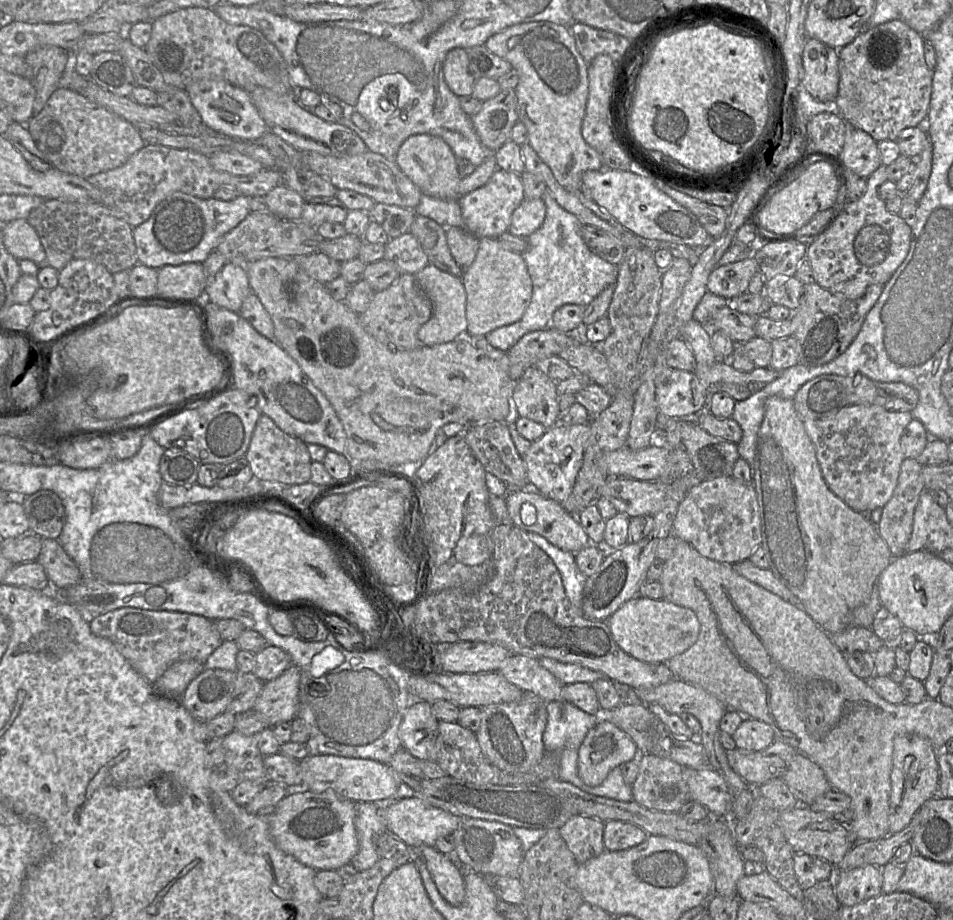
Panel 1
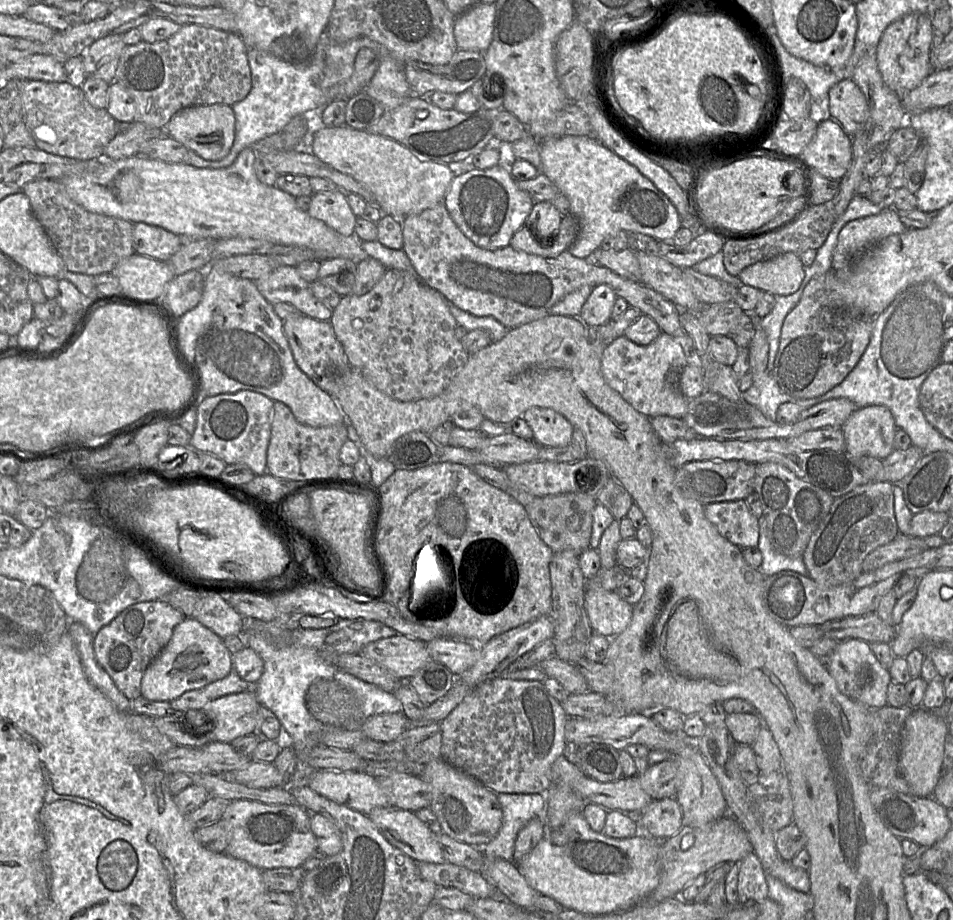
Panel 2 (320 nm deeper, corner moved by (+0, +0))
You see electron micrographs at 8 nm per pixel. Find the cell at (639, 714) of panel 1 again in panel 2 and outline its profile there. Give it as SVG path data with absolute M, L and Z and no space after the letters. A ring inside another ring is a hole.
M555 655L538 663L540 668L549 678L553 678L569 694L583 694L589 691L589 686L580 671L574 664L565 662Z

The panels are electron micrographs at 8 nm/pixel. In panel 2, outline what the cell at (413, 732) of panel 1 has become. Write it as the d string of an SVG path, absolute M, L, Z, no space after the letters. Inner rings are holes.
M390 713L371 716L361 731L368 739L388 743L396 740L407 728L408 719L403 713Z

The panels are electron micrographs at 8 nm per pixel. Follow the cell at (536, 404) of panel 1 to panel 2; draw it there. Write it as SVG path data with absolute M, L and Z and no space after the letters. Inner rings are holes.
M531 407L521 417L531 428L538 445L555 448L570 444L574 427L552 408Z

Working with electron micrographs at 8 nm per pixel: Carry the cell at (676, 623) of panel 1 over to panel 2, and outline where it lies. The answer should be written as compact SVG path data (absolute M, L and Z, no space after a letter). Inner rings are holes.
M587 588L584 607L593 633L609 639L623 632L631 622L633 605L623 600L616 591Z

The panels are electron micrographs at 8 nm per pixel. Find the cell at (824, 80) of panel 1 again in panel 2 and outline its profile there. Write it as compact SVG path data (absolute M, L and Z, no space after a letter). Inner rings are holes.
M851 78L843 79L831 87L827 97L831 118L837 121L851 137L866 128L869 105Z

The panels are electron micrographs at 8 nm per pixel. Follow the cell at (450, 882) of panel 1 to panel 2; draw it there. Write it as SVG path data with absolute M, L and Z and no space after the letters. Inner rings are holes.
M380 807L373 809L368 817L392 846L416 862L446 862L436 835L414 812Z

